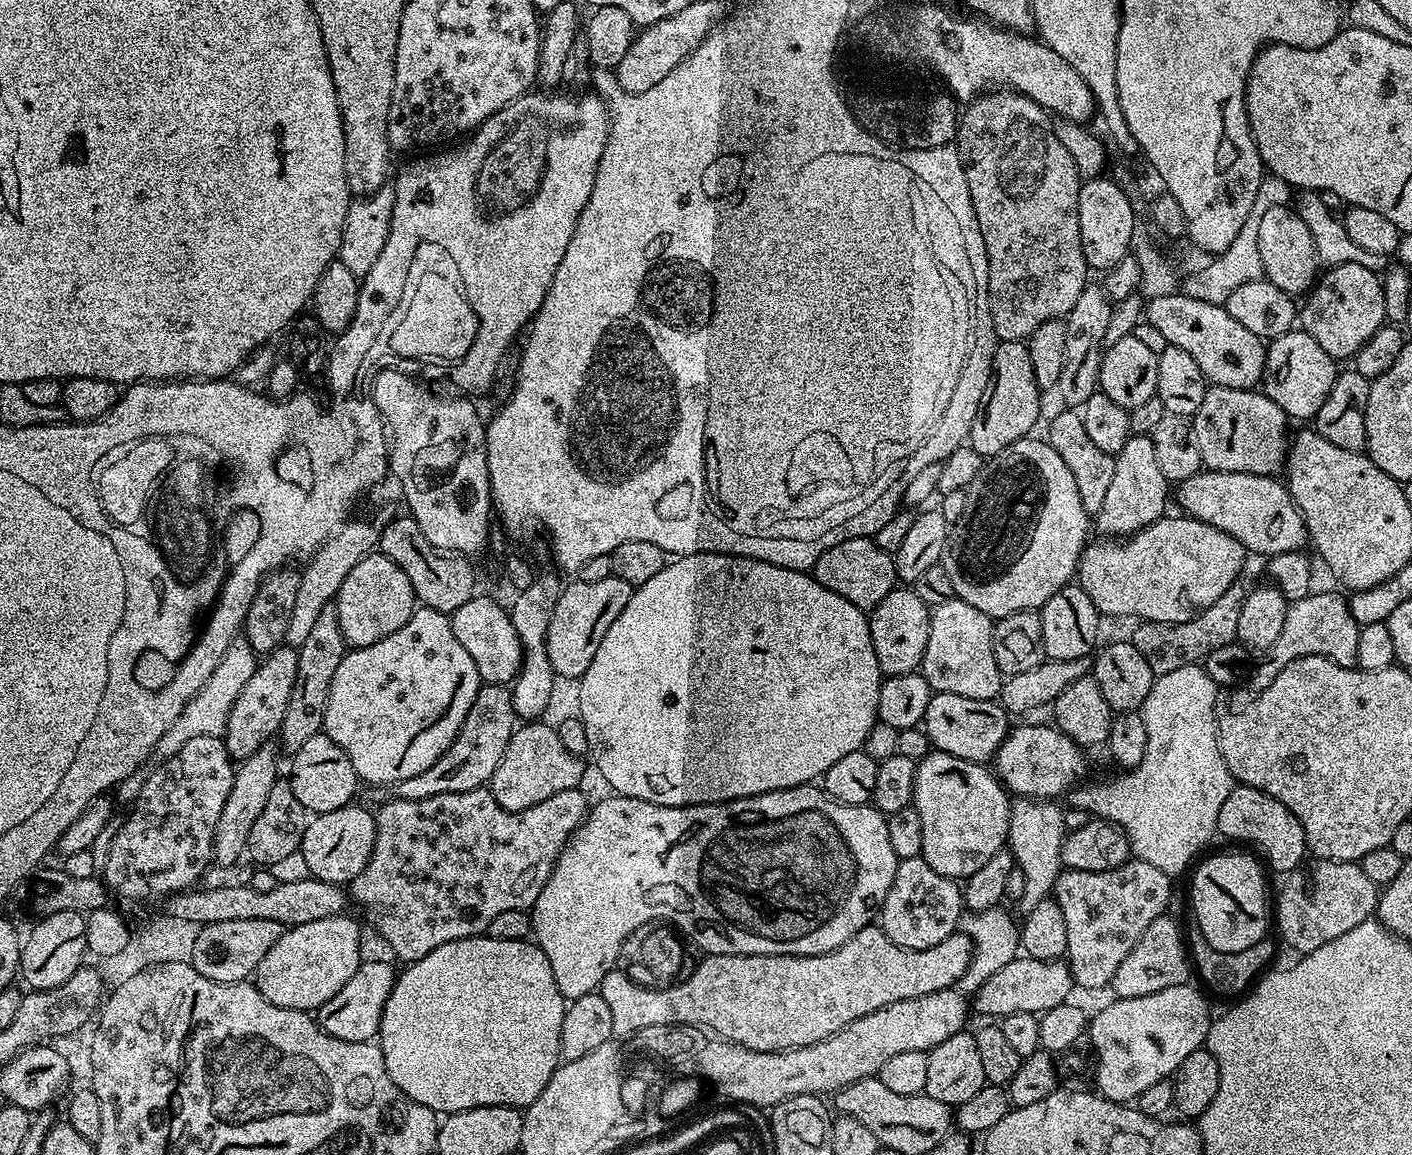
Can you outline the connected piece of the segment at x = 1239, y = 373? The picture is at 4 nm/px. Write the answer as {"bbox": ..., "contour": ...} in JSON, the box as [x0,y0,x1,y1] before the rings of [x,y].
{"bbox":[1146,290,1265,389],"contour":[[[1175,290],[1166,297],[1147,301],[1146,323],[1156,327],[1168,345],[1192,354],[1209,385],[1255,389],[1264,379],[1265,341],[1250,334],[1242,322],[1230,318],[1225,305],[1202,302]]]}

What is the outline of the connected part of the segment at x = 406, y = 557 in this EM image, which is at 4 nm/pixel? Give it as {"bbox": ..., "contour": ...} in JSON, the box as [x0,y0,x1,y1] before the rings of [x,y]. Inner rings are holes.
{"bbox":[379,514,477,614],"contour":[[[399,514],[381,531],[379,551],[390,558],[410,578],[417,601],[425,608],[445,614],[458,610],[477,591],[476,572],[467,555],[453,554],[433,546],[430,538],[422,534],[422,526],[410,514]]]}

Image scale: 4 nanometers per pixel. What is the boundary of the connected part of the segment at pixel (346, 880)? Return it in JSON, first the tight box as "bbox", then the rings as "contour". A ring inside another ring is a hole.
{"bbox":[298,802,376,886],"contour":[[[353,802],[344,808],[322,812],[309,819],[298,854],[306,858],[311,879],[348,886],[354,878],[358,878],[358,874],[362,874],[366,862],[370,862],[376,837],[376,818],[371,811],[359,808],[358,804]]]}

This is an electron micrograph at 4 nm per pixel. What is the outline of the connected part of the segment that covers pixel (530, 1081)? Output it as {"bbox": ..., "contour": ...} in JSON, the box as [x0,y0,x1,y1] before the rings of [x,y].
{"bbox":[378,934,566,1114],"contour":[[[487,934],[462,938],[454,942],[446,942],[446,946],[438,946],[438,950],[430,950],[426,958],[411,961],[405,972],[401,971],[396,977],[396,984],[390,990],[390,998],[386,998],[386,1006],[382,1010],[382,1022],[378,1033],[378,1043],[386,1070],[404,1095],[414,1102],[432,1109],[437,1114],[451,1114],[461,1112],[467,1108],[481,1108],[482,1106],[498,1106],[505,1104],[507,1108],[527,1109],[546,1090],[546,1082],[556,1073],[562,1063],[560,1055],[560,1039],[562,1038],[562,1018],[566,1001],[558,990],[558,982],[554,982],[554,970],[550,970],[550,962],[540,945],[528,940],[502,942],[498,938],[490,938]]]}

